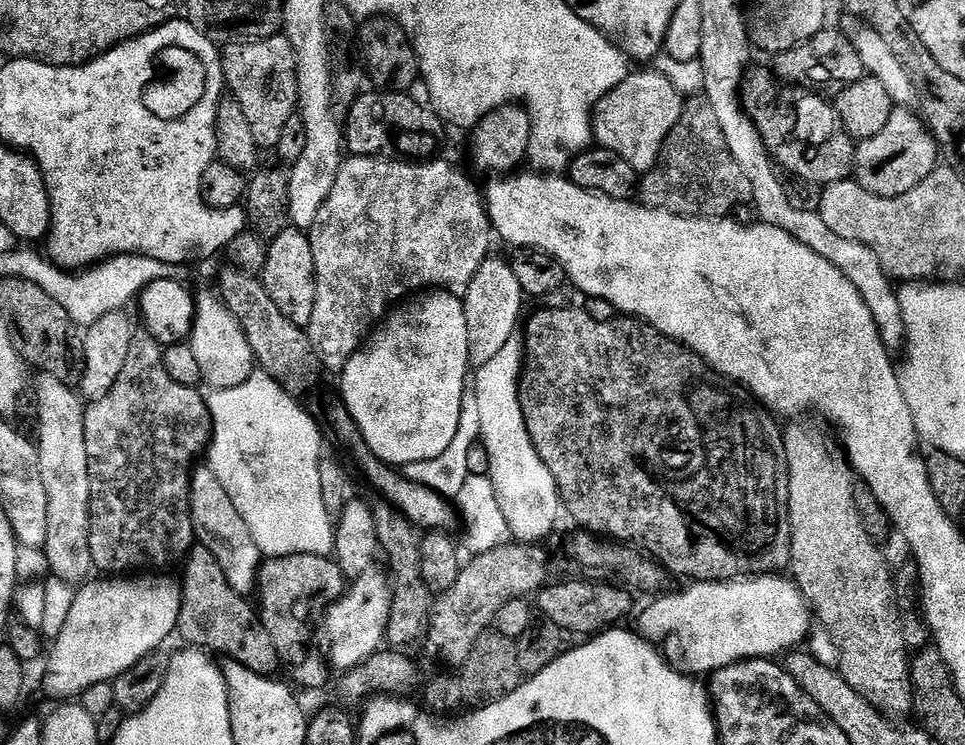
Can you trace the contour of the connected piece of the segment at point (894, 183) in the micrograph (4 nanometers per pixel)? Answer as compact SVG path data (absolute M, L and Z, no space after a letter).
M897 107L882 134L874 134L874 138L856 144L856 183L882 198L894 198L914 191L930 173L936 171L936 159L940 156L936 149L938 141L929 125L917 113L916 116L907 107Z

